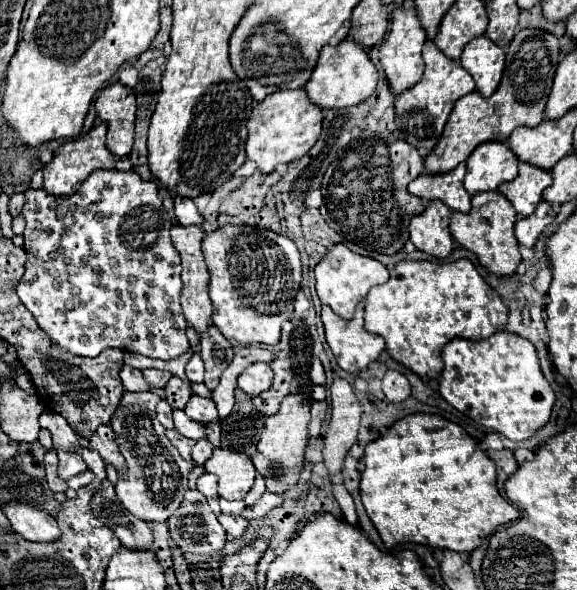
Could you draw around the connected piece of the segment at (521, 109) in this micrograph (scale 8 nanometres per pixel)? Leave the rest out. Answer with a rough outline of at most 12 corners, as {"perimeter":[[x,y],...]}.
{"perimeter":[[519,30],[499,88],[455,104],[427,174],[449,172],[483,142],[535,128],[559,40]]}

